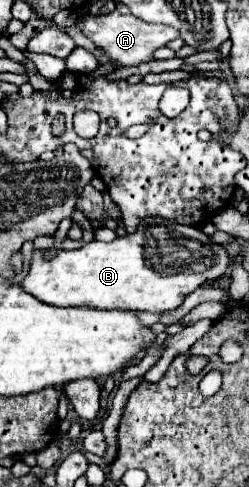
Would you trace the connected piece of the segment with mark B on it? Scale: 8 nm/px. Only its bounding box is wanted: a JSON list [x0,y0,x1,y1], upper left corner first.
[22,221,230,313]

